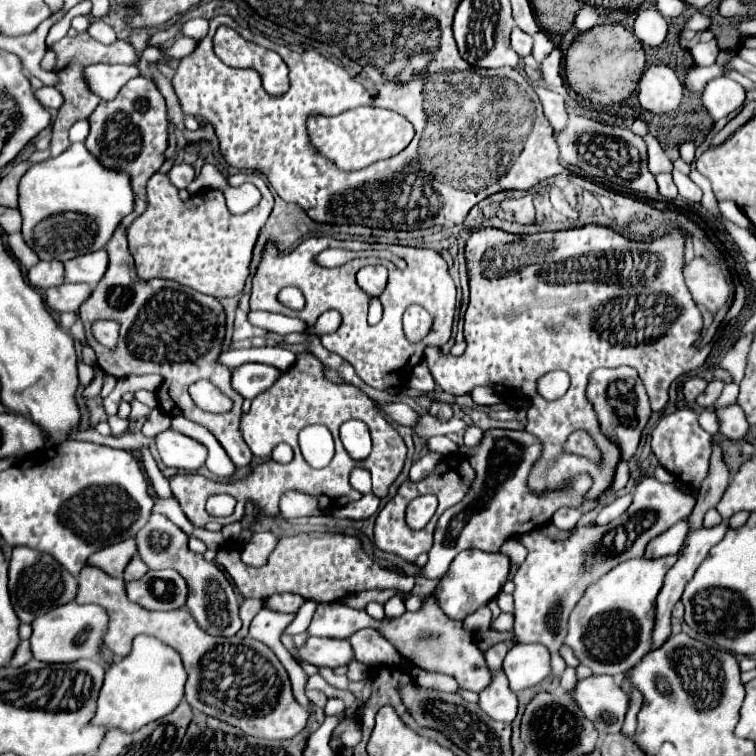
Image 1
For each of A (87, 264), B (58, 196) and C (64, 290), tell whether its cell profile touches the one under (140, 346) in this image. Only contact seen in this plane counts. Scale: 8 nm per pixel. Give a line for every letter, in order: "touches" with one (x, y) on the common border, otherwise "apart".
A: touches (106, 269)
B: touches (117, 228)
C: touches (86, 299)

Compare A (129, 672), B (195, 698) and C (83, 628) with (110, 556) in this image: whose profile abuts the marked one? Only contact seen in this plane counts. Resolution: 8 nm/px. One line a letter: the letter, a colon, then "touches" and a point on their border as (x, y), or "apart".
A: apart
B: touches (104, 571)
C: apart

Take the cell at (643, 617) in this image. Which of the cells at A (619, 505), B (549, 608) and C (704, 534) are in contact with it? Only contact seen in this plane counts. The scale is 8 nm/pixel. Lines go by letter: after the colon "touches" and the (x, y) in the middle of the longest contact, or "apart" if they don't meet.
A: apart
B: touches (588, 587)
C: touches (656, 601)

